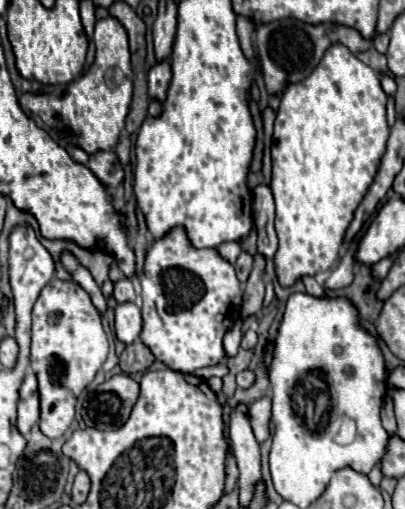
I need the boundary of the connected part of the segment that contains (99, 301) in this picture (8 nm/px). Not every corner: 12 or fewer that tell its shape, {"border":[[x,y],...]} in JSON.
{"border":[[62,254],[62,264],[90,294],[100,314],[106,314],[106,298],[90,272],[72,254]]}

